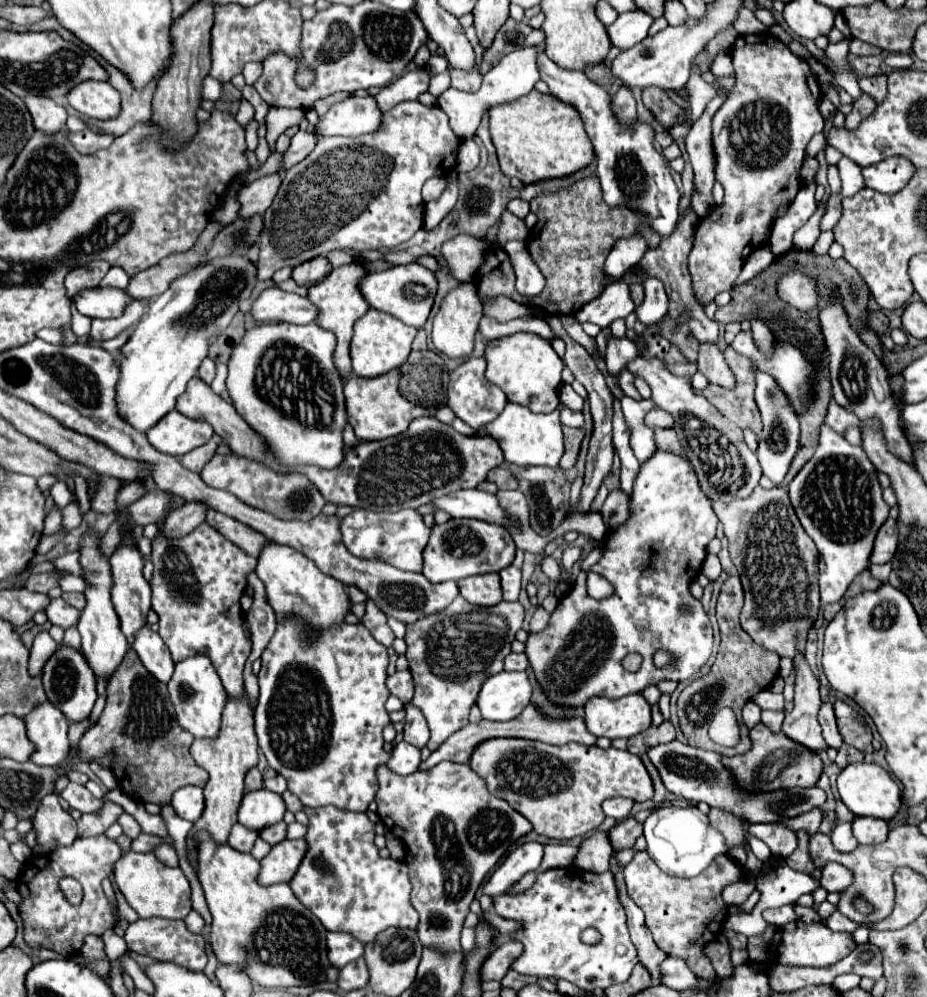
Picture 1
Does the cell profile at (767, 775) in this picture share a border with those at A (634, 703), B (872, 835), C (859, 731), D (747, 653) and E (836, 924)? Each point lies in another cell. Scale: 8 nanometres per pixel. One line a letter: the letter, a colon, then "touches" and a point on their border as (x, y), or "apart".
A: apart
B: apart
C: apart
D: touches (746, 751)
E: apart

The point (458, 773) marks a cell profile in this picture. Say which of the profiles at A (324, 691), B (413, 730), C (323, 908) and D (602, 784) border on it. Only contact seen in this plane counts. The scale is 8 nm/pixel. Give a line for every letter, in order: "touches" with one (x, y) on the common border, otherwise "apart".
A: touches (377, 780)
B: apart
C: touches (410, 894)
D: touches (499, 797)

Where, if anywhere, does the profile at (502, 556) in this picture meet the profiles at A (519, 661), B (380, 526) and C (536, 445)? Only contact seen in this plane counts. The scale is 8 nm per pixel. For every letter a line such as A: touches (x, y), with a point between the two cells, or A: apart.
A: apart
B: touches (424, 549)
C: apart

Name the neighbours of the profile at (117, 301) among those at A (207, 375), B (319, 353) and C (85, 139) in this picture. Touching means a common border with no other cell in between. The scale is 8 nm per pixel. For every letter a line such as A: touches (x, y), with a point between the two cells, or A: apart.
A: apart
B: apart
C: apart

